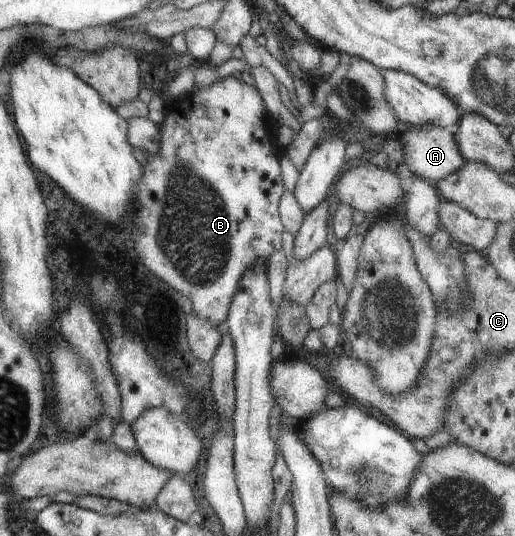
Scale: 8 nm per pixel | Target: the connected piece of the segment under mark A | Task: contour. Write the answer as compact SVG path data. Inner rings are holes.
M431 125L428 128L412 128L403 134L401 132L399 142L409 171L417 177L428 179L431 182L437 183L455 170L460 170L466 164L457 147L452 129L447 127L441 128Z

